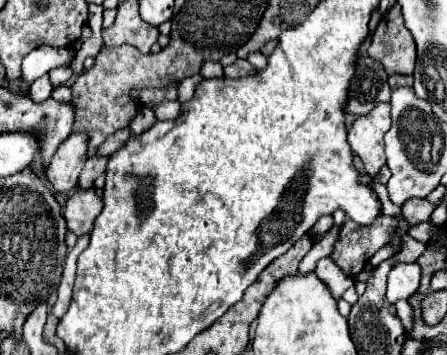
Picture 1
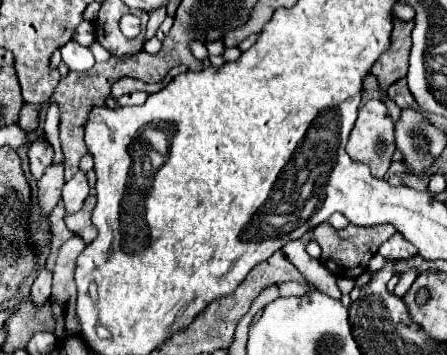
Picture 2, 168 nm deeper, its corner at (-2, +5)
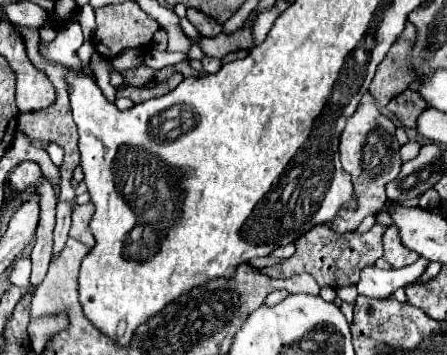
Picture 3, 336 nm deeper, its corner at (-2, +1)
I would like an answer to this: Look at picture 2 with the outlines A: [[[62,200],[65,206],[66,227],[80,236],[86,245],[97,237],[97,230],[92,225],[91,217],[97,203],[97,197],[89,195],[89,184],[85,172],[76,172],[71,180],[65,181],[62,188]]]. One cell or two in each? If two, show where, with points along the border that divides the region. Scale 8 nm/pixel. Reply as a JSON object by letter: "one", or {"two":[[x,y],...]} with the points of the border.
{"A":{"two":[[89,195],[77,211],[67,215]]}}

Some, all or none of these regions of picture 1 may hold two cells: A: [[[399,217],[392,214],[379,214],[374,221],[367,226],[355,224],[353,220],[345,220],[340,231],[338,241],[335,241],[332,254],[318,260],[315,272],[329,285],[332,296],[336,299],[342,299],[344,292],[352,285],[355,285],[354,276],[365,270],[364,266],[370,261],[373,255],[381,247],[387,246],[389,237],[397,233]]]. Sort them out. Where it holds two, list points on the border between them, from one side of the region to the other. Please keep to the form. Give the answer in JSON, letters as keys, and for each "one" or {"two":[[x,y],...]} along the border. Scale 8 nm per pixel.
{"A":{"two":[[329,255],[333,262],[347,276],[352,278]]}}

